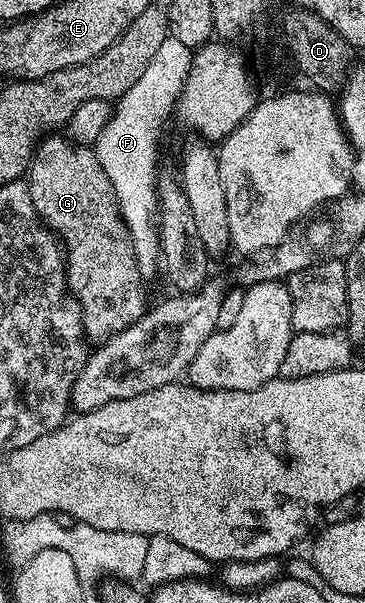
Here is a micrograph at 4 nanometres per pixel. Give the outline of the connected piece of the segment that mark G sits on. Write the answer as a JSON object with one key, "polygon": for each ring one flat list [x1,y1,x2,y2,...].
{"polygon":[[50,134,39,143,38,147,34,150,34,158,30,161,28,169,28,183,30,186,30,193,32,194,32,206,36,210,38,219,58,237,66,257,66,287,70,289,78,305,82,307,82,330,87,341,94,340,93,342,103,342,112,338,113,335,119,334,128,326,132,326,134,322,145,315,148,309,146,303,146,288,144,277,138,259,134,253,134,243,130,241,130,232,126,228,126,224,122,221,122,215,118,209,118,199,116,198,116,190,112,190,112,182,108,182,108,174,104,174,104,166,100,166,98,156,94,152,93,147,82,147,81,144,71,142,65,135]]}

